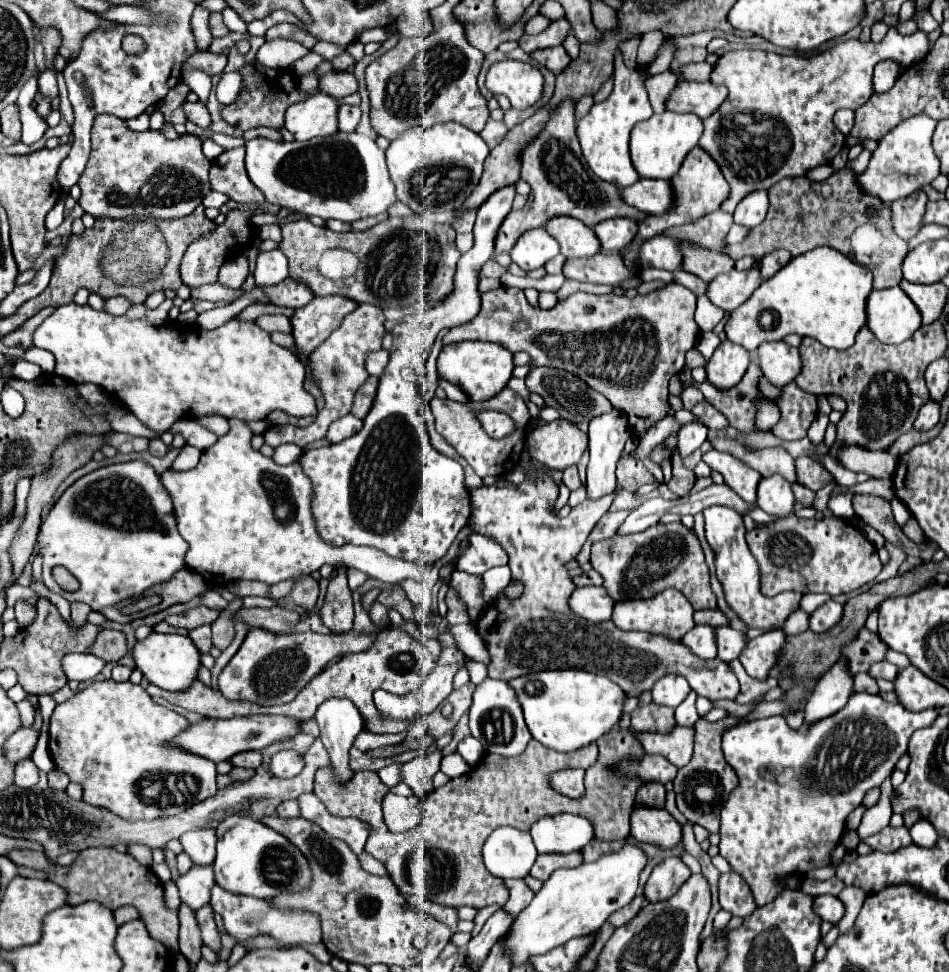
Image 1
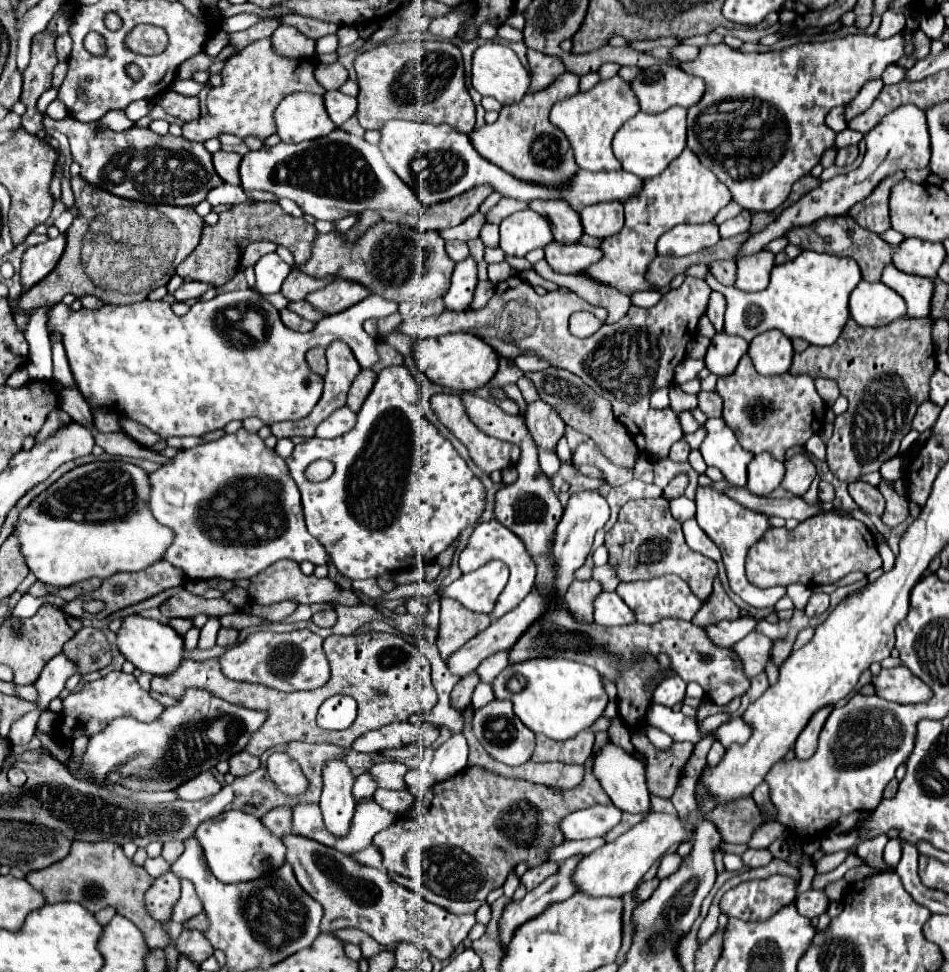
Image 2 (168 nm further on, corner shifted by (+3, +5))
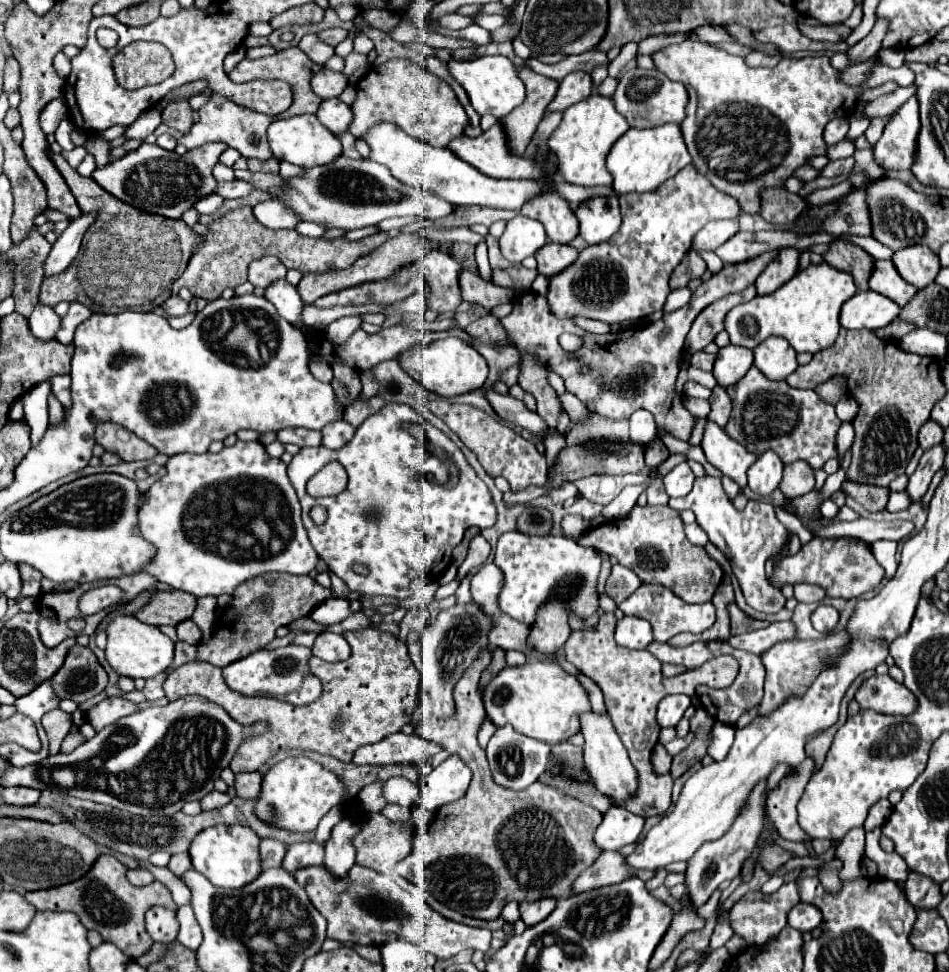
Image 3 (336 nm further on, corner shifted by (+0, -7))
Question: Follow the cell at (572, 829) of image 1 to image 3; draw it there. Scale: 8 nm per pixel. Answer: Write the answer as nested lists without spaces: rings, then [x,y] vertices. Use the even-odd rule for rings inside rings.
[[[611,807],[603,815],[603,823],[595,831],[595,843],[603,851],[621,849],[623,845],[637,843],[645,825],[645,817],[629,813],[621,807]]]

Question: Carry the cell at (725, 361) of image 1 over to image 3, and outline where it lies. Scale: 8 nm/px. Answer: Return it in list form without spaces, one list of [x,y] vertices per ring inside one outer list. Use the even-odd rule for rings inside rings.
[[[727,345],[727,347],[719,349],[719,353],[717,353],[717,359],[713,365],[713,375],[721,387],[729,387],[729,385],[737,383],[739,379],[743,379],[751,365],[753,365],[751,349]]]

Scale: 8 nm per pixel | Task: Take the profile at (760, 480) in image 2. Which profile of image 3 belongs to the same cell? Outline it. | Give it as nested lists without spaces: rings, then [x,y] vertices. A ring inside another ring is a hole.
[[[765,451],[755,459],[755,463],[747,471],[749,487],[755,493],[769,495],[773,489],[779,487],[783,475],[783,461],[773,451]]]

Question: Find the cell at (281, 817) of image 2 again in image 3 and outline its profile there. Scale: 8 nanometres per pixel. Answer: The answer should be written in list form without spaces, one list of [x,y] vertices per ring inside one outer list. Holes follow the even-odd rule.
[[[261,839],[261,859],[263,859],[263,871],[271,867],[279,867],[285,857],[287,847],[275,839]]]

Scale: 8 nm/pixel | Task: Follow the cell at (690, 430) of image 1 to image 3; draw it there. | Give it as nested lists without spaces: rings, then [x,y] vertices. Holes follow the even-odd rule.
[[[681,463],[681,465],[677,465],[677,467],[663,479],[663,483],[665,483],[665,493],[667,493],[669,497],[683,497],[683,495],[687,495],[687,493],[691,491],[693,481],[695,481],[693,471],[689,469],[687,463]]]

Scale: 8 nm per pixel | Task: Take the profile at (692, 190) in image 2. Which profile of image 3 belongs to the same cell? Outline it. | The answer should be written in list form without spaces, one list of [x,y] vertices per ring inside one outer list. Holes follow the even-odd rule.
[[[693,165],[683,167],[683,171],[667,179],[663,187],[657,187],[651,193],[619,195],[619,203],[621,203],[621,217],[623,217],[619,233],[607,239],[607,243],[585,247],[583,251],[579,251],[577,261],[571,267],[567,267],[567,271],[561,271],[559,275],[553,275],[549,279],[547,301],[555,317],[559,319],[587,317],[587,319],[597,319],[609,325],[649,317],[653,311],[663,309],[667,295],[671,291],[669,289],[671,271],[681,263],[683,255],[687,255],[687,251],[691,249],[691,239],[695,231],[703,229],[709,221],[733,219],[741,215],[739,203],[731,195],[717,191],[705,179],[705,175],[699,175],[693,169]]]

